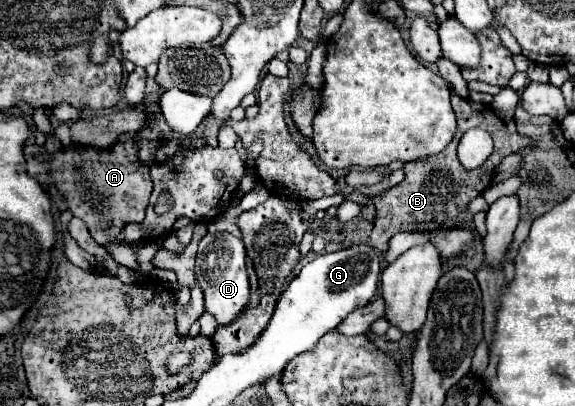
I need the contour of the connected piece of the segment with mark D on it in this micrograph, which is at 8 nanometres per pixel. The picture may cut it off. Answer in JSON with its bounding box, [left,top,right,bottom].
[195,232,249,324]

